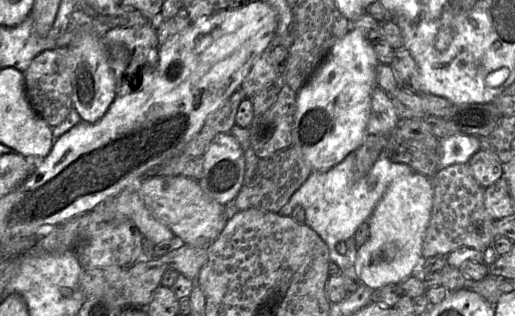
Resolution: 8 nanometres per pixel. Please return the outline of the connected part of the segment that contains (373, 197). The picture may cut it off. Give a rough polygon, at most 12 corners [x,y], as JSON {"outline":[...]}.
{"outline":[[355,152],[313,171],[281,210],[336,244],[368,221],[394,179],[413,172],[382,155],[356,176]]}

